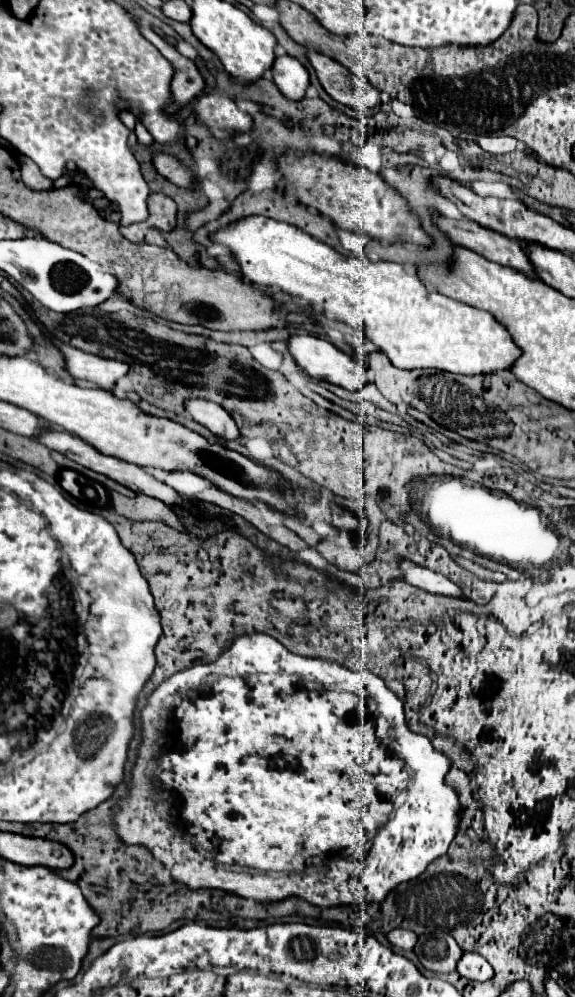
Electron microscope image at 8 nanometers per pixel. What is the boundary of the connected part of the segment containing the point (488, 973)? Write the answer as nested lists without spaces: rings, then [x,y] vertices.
[[[464,952],[458,960],[458,974],[468,980],[490,980],[494,976],[492,966],[476,952]]]

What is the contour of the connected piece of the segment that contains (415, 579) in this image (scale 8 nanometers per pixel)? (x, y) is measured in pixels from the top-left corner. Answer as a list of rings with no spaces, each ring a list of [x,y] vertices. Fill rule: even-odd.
[[[400,562],[400,568],[404,572],[404,580],[416,588],[422,588],[430,594],[440,594],[440,596],[452,596],[452,598],[466,598],[462,590],[450,582],[446,576],[432,572],[428,568],[416,566],[412,562]]]

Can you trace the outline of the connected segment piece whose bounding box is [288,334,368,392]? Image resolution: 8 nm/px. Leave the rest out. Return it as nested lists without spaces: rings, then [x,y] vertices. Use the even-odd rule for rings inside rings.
[[[304,334],[304,336],[292,336],[288,340],[288,350],[290,350],[292,358],[296,360],[296,364],[302,370],[306,370],[312,378],[326,380],[326,382],[342,386],[342,388],[346,388],[350,392],[358,392],[358,390],[362,390],[368,384],[368,372],[366,372],[366,368],[356,358],[352,358],[350,354],[338,350],[328,340],[322,340],[322,338],[316,338],[316,336],[308,336],[308,334]]]

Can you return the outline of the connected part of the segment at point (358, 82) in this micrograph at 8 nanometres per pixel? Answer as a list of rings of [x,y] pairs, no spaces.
[[[312,50],[306,56],[312,68],[316,70],[322,88],[336,102],[354,108],[362,116],[382,104],[380,92],[374,86],[370,86],[370,80],[366,76],[350,74],[350,70],[346,70],[346,66],[342,66],[340,62],[334,62],[332,58]]]

